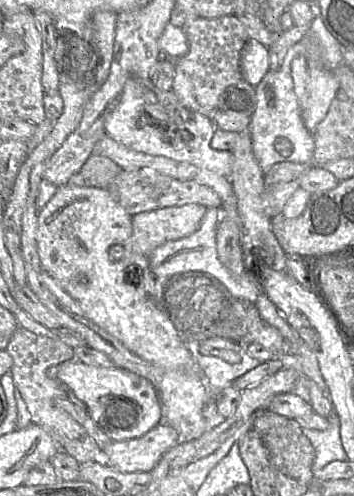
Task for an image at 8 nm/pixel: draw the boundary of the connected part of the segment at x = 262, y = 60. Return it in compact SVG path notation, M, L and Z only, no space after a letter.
M249 39L241 56L242 79L255 89L269 70L268 49L257 40Z

